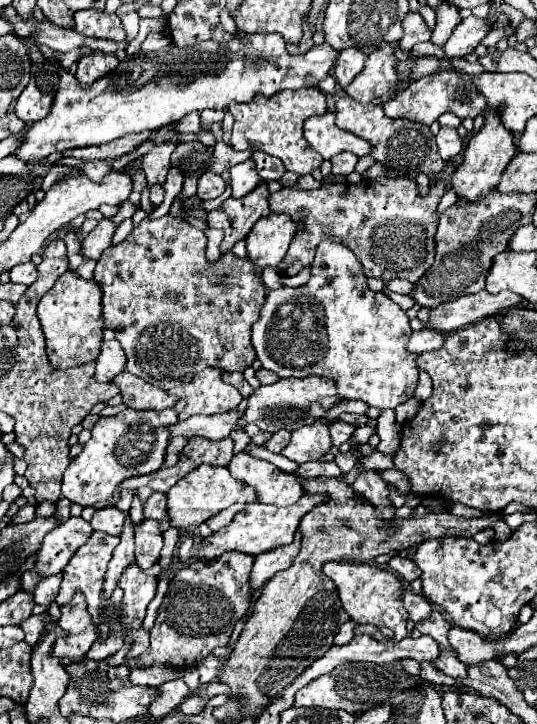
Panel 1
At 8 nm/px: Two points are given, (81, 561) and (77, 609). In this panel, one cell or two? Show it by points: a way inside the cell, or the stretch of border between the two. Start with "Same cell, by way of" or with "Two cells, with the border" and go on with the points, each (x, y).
Two cells, with the border (60, 606), (70, 602), (75, 591), (80, 590), (86, 599), (94, 626), (97, 627)

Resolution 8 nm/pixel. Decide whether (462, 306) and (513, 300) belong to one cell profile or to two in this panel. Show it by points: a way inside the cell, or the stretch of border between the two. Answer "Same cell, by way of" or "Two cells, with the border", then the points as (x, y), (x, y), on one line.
Same cell, by way of (466, 312)

